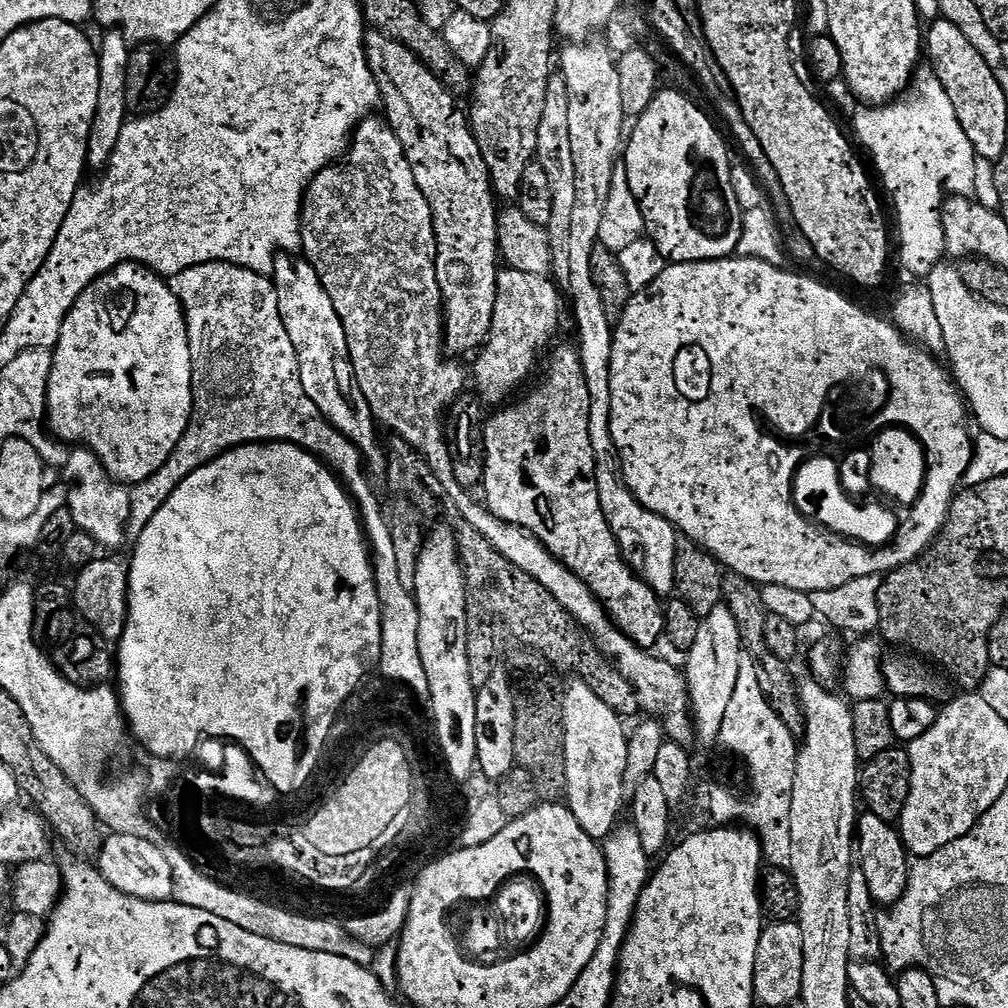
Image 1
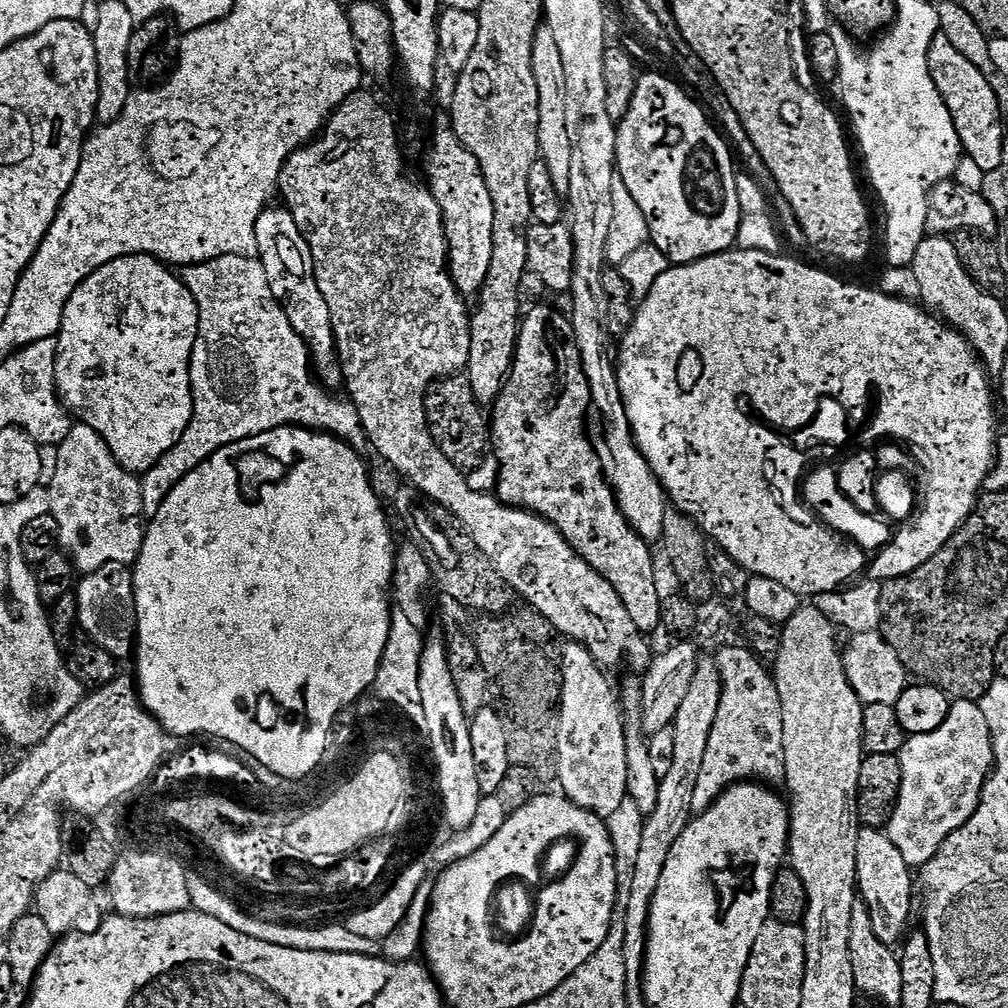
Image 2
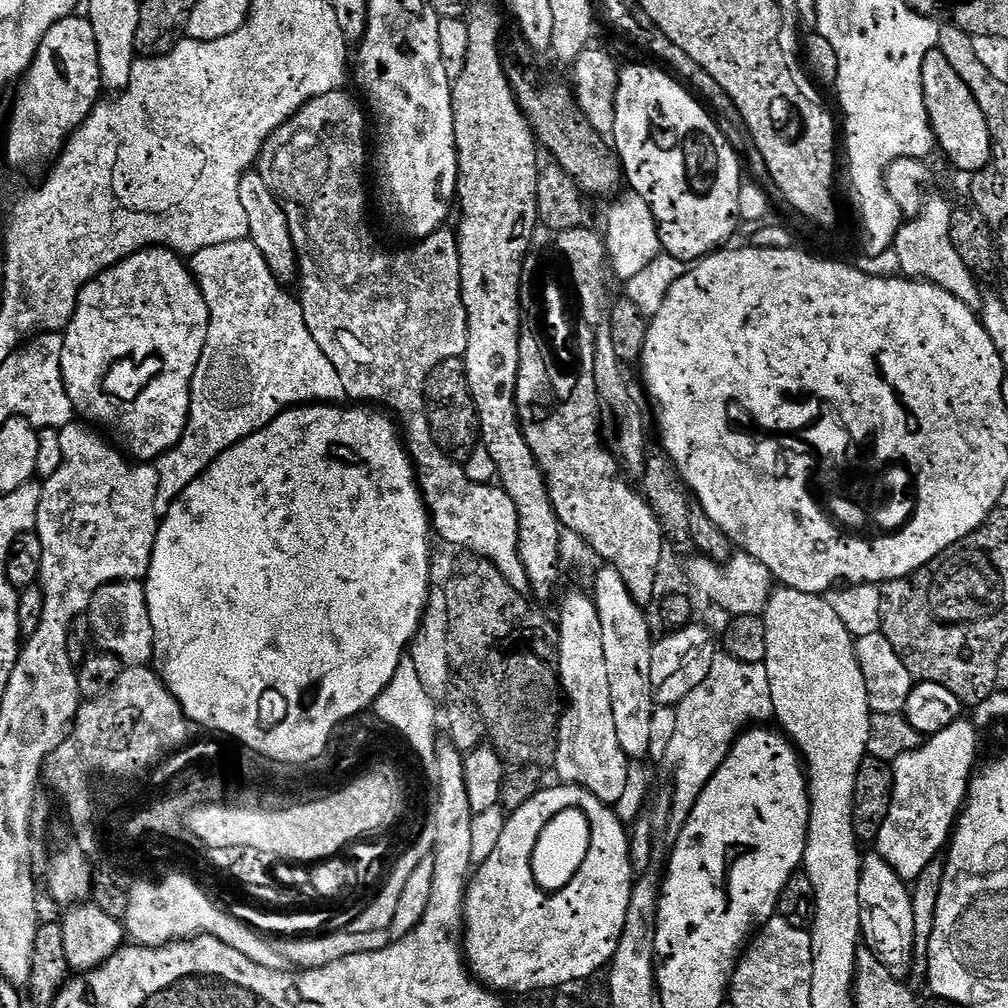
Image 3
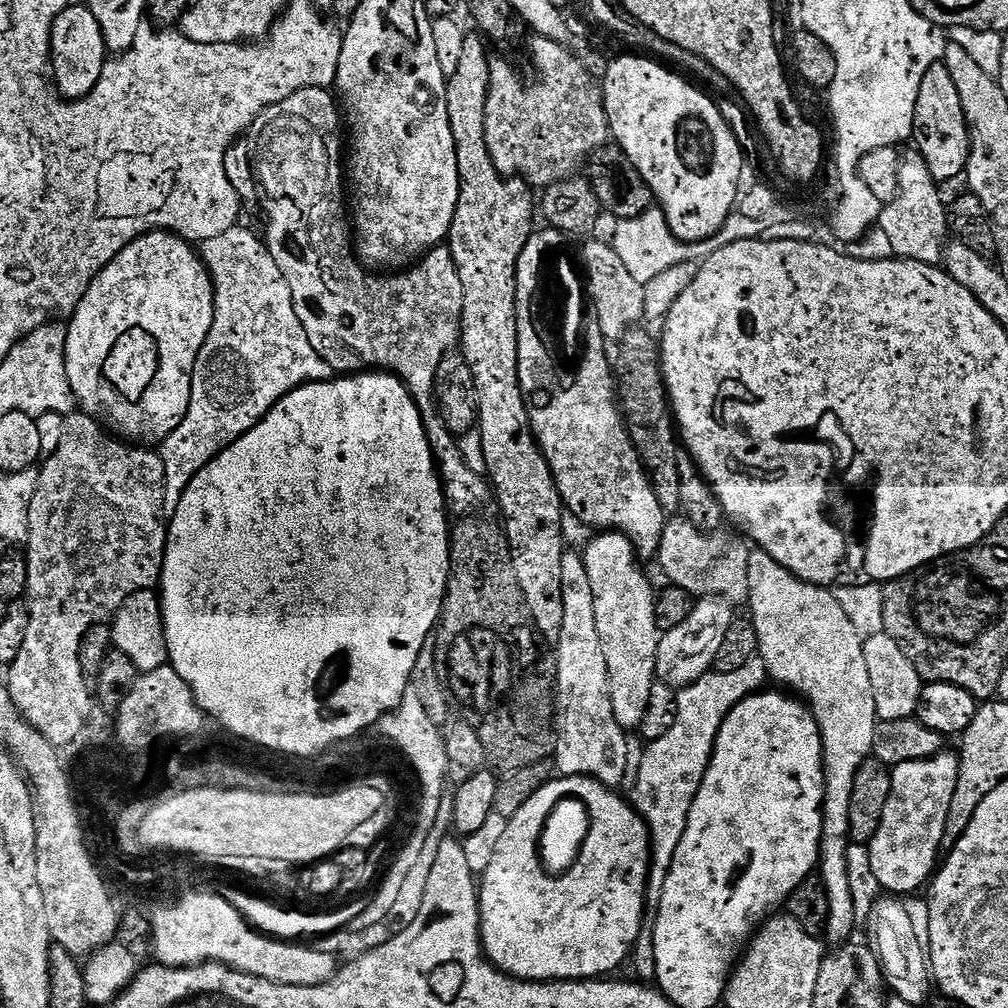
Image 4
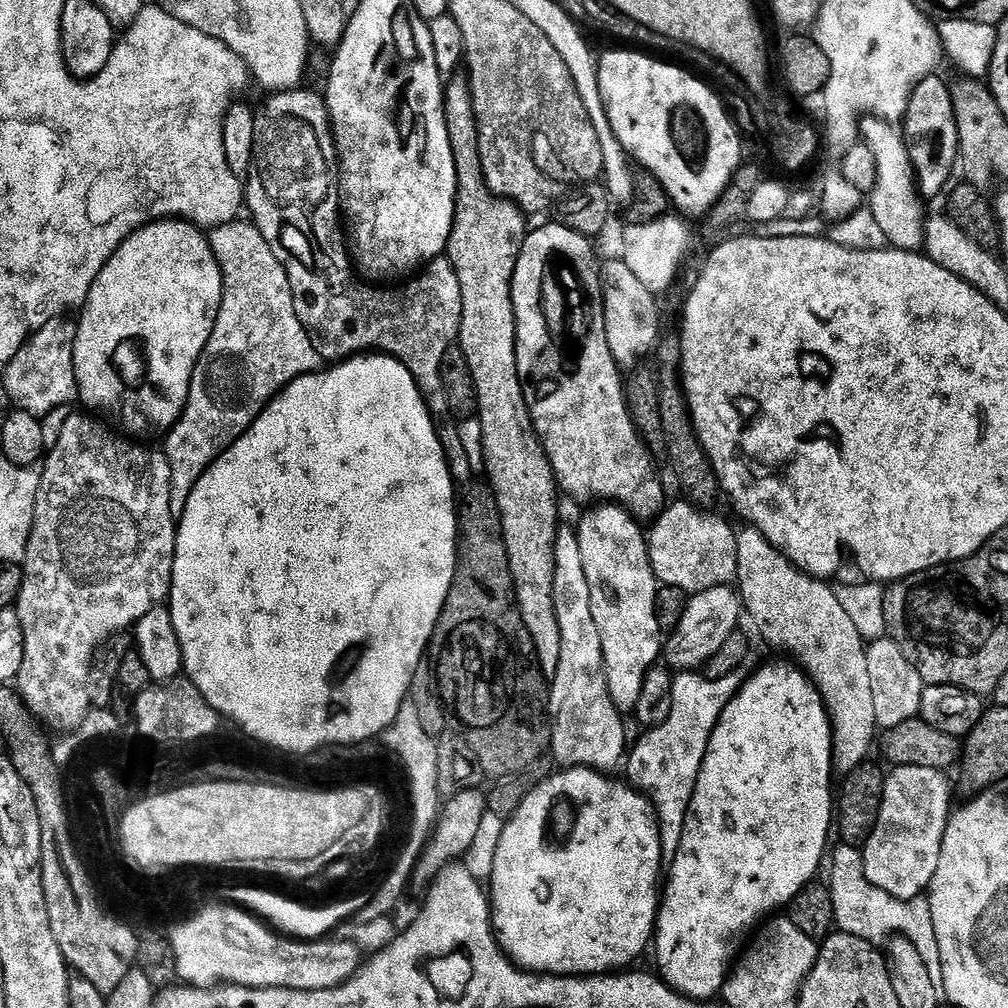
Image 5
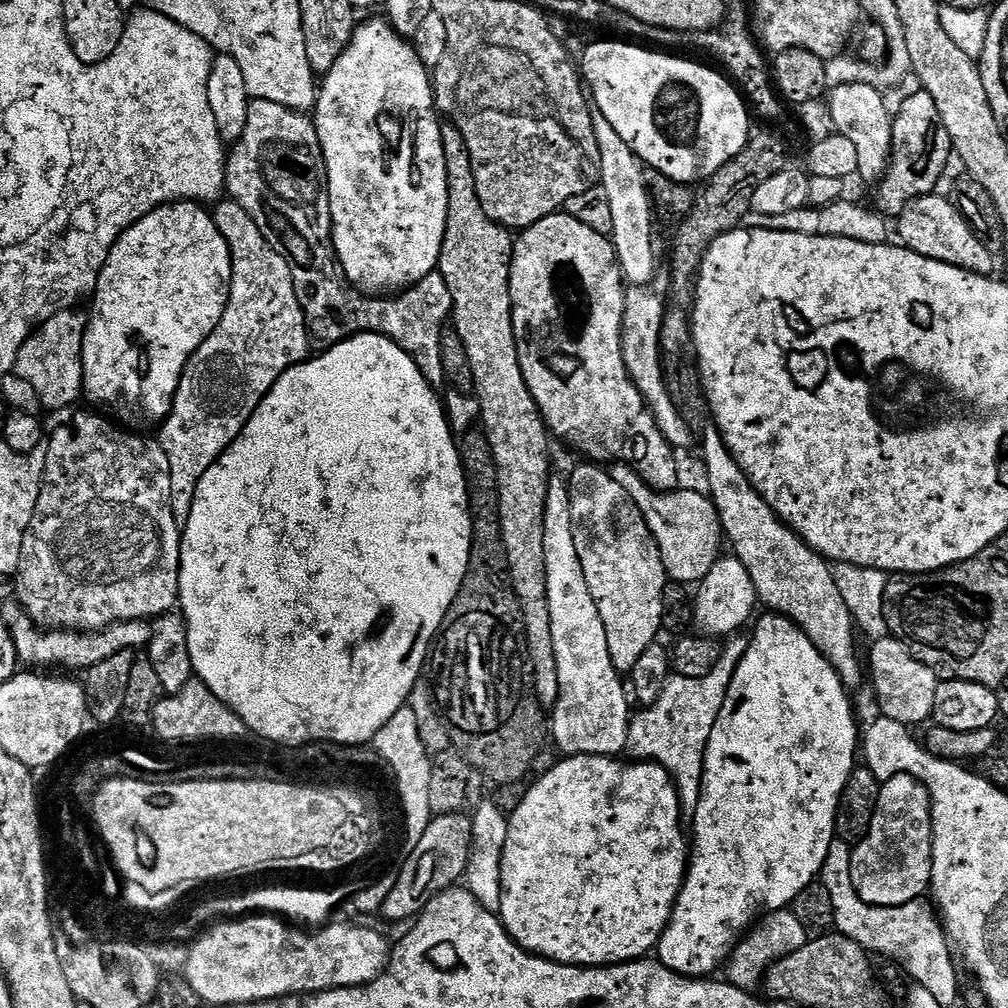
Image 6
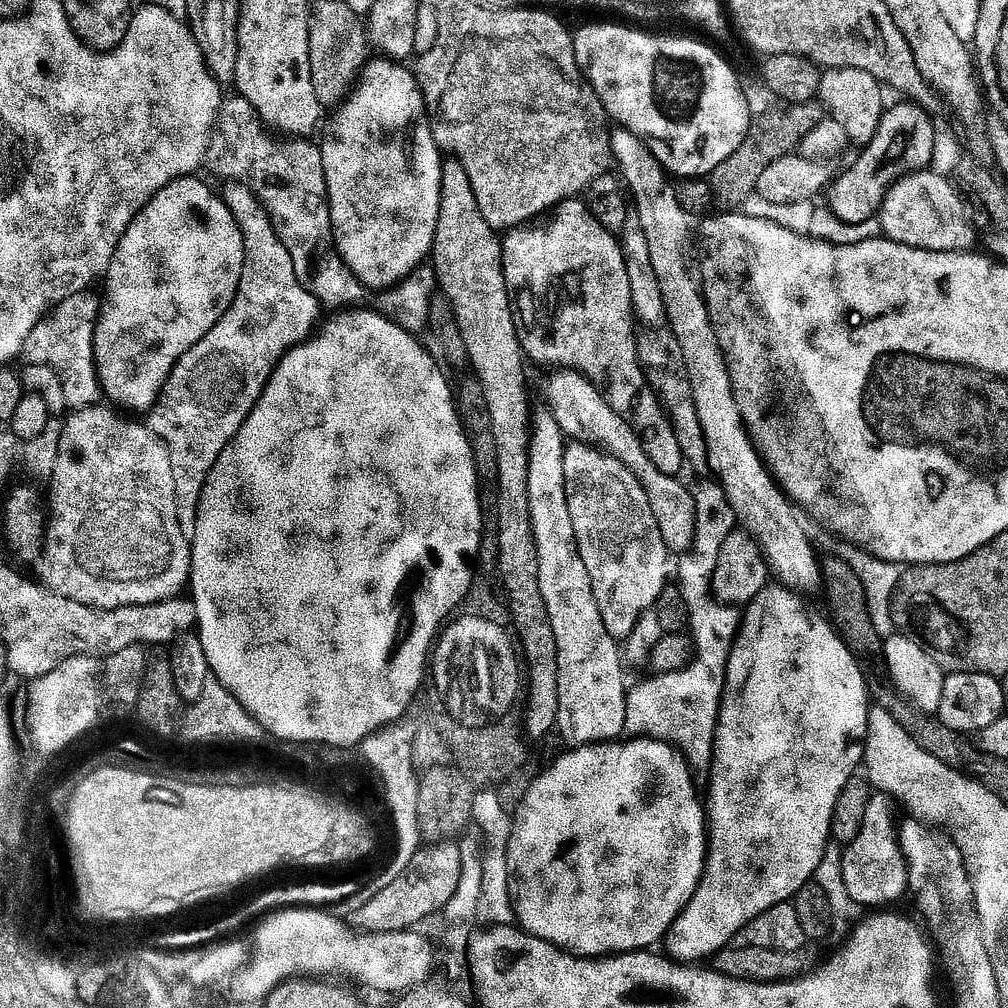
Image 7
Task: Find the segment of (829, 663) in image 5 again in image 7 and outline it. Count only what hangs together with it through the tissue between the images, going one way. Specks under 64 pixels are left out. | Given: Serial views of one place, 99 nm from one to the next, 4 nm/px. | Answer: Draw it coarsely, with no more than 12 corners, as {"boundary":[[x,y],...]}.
{"boundary":[[616,130],[646,264],[684,359],[708,472],[769,573],[819,593],[821,561],[736,409],[689,213]]}

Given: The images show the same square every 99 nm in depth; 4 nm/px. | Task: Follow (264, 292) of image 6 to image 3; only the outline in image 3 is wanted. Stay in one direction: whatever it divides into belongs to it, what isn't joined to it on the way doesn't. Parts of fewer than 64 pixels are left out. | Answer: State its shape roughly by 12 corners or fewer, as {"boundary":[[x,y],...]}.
{"boundary":[[252,240],[199,248],[208,307],[156,511],[286,409],[340,404]]}

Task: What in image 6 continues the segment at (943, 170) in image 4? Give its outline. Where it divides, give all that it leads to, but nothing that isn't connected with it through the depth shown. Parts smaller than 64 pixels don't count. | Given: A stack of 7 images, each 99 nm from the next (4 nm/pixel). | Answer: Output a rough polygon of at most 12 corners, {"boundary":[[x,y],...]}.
{"boundary":[[916,90],[892,117],[875,207],[896,218],[931,196],[953,154],[934,98]]}

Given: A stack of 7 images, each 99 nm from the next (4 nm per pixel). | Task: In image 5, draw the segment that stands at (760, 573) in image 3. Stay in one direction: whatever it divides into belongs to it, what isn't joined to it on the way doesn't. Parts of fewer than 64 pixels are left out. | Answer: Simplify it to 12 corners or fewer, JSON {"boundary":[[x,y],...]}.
{"boundary":[[669,503],[647,533],[661,585],[705,592],[736,579],[737,529]]}

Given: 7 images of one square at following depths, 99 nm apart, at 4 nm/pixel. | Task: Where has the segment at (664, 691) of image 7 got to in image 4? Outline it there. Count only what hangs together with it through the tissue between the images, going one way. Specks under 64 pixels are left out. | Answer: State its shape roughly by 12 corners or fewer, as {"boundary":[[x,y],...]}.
{"boundary":[[757,658],[676,693],[631,803],[653,863],[686,834],[722,722],[769,683]]}

